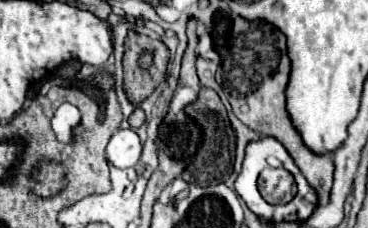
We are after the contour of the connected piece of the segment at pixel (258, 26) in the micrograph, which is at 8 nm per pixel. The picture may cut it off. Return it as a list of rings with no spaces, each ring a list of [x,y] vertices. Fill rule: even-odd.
[[[235,19],[231,31],[231,45],[227,55],[221,59],[221,67],[217,71],[217,81],[223,87],[233,113],[247,127],[257,131],[259,135],[275,137],[287,151],[293,155],[293,161],[309,181],[309,185],[317,191],[317,207],[329,201],[329,191],[333,183],[333,161],[329,155],[313,155],[295,133],[291,119],[285,111],[285,85],[289,79],[289,57],[285,47],[285,37],[279,29],[265,21],[245,21]]]

